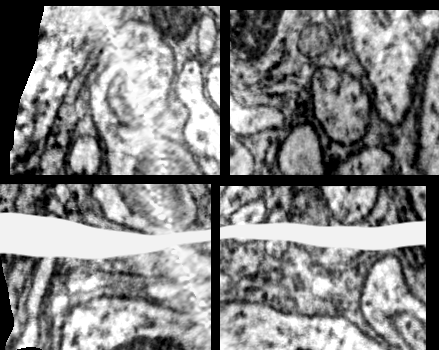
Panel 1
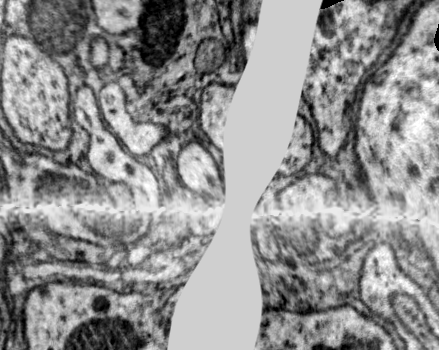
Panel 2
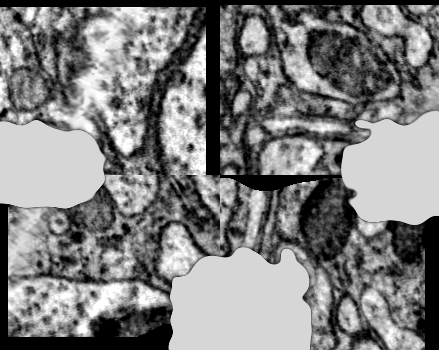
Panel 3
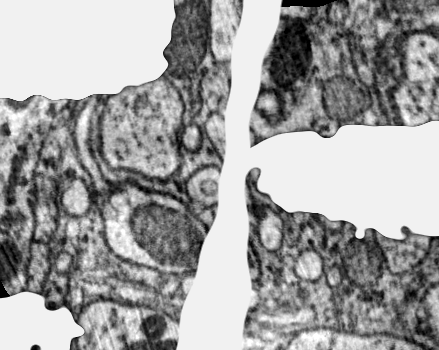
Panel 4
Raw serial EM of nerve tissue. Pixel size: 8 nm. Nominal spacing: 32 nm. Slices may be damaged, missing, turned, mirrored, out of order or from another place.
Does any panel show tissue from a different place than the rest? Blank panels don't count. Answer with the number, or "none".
none

